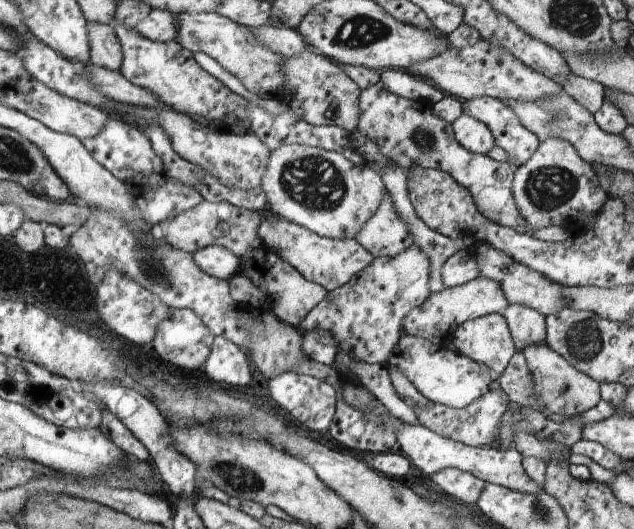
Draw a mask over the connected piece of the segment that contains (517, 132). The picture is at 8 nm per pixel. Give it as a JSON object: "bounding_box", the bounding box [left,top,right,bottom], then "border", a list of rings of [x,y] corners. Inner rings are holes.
{"bounding_box":[462,96,539,167],"border":[[[480,96],[462,101],[464,113],[488,125],[495,144],[506,151],[509,162],[517,167],[528,162],[539,145],[539,138],[520,124],[516,114],[500,99]]]}

